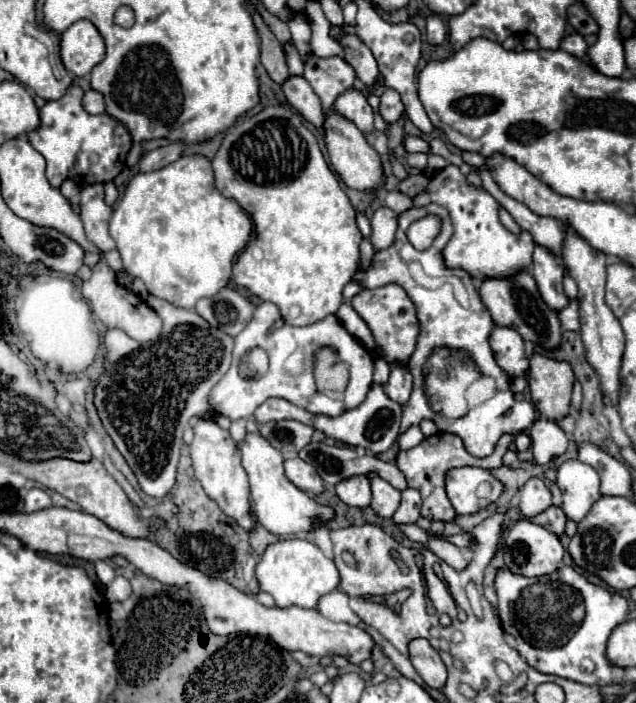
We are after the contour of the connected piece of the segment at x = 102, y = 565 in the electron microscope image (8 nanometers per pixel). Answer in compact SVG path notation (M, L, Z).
M96 561L94 567L96 567L96 577L98 577L98 581L104 583L104 585L108 585L108 583L116 577L114 567L112 567L108 561Z

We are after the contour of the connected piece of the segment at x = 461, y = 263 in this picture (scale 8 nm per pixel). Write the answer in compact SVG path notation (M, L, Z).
M448 165L442 171L430 177L430 185L426 191L414 197L414 205L422 207L428 203L442 205L450 211L450 219L454 225L454 235L446 249L442 251L444 263L448 267L462 267L470 275L478 273L494 273L508 277L520 269L524 269L532 261L534 241L532 235L522 231L518 237L510 233L498 219L498 201L484 189L472 187L458 167Z

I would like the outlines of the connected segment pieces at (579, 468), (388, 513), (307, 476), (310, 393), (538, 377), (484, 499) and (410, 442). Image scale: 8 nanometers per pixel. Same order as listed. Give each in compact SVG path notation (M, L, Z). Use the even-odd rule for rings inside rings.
M576 459L564 461L558 467L558 487L562 489L562 511L572 521L582 521L592 509L594 501L602 497L598 473Z
M370 475L370 485L372 485L372 503L370 507L382 515L382 517L392 517L400 505L400 491L394 489L388 481L382 481L376 475Z
M292 457L292 459L286 459L284 461L284 471L286 471L286 477L298 487L302 489L304 493L308 495L318 495L324 491L324 483L322 479L318 477L316 469L302 461L300 457Z
M264 301L256 307L252 321L246 325L246 329L238 337L234 337L232 365L230 365L228 373L218 381L218 385L210 393L212 409L234 421L234 419L250 417L254 413L254 409L258 409L258 405L262 405L270 397L280 397L280 399L286 399L310 413L322 413L322 415L330 415L330 417L336 417L348 409L358 407L366 399L366 393L372 385L372 365L374 365L372 355L354 337L350 337L350 333L346 333L346 329L342 327L342 323L338 321L336 315L328 315L322 321L316 321L306 327L282 325L280 319L282 319L280 309L270 301ZM254 347L262 347L268 353L270 369L260 379L244 379L238 373L238 361L240 361L242 353L246 353ZM324 347L332 347L338 353L338 357L350 365L352 379L356 379L356 401L354 399L350 403L348 401L346 403L332 401L318 393L316 381L314 381L314 361L316 361L316 353Z
M540 353L528 355L528 361L528 383L534 407L550 421L566 417L574 383L574 371L570 363L548 359Z
M458 467L446 473L446 493L460 515L472 515L480 507L494 503L502 491L502 481L482 467Z
M412 425L410 429L406 429L400 437L398 437L398 443L400 443L400 449L412 449L416 445L420 445L424 441L424 435L420 431L418 425Z

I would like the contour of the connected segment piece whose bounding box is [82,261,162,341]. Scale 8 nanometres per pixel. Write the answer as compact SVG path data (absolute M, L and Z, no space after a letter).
M96 263L92 269L92 277L88 281L84 281L82 285L82 295L88 299L92 311L96 313L96 317L106 325L106 327L118 327L124 329L132 339L138 341L150 341L156 339L162 331L162 319L146 305L144 299L140 299L136 293L132 293L130 289L122 287L116 277L116 273L106 265L106 263Z

